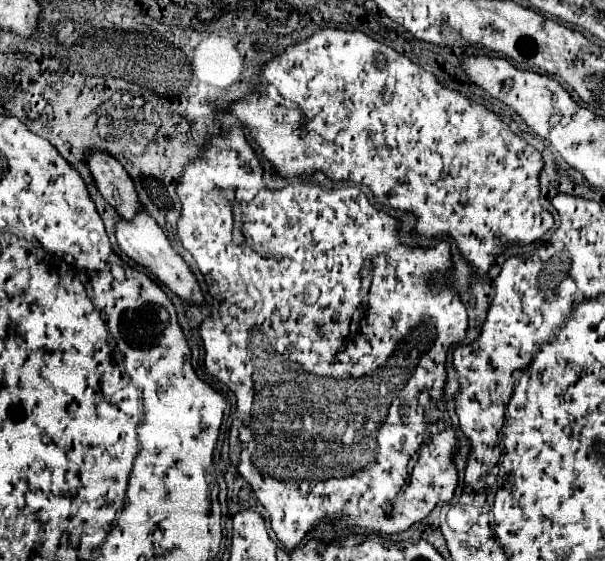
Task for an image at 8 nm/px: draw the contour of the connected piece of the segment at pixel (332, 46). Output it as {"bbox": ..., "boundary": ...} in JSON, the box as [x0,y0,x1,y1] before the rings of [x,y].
{"bbox":[232,29,554,275],"boundary":[[[322,29],[314,33],[310,39],[298,45],[290,45],[280,57],[272,59],[266,67],[262,67],[260,85],[258,91],[246,97],[244,101],[238,101],[232,105],[232,113],[240,119],[244,127],[250,129],[254,141],[264,149],[264,157],[272,161],[276,167],[276,175],[280,179],[286,177],[298,177],[302,173],[310,175],[314,171],[324,171],[332,181],[346,181],[352,185],[362,185],[372,189],[374,201],[380,205],[390,205],[394,209],[406,209],[412,211],[418,217],[416,235],[420,237],[434,237],[444,235],[446,239],[454,239],[460,247],[462,255],[470,261],[470,265],[476,269],[478,275],[486,275],[488,267],[496,261],[496,257],[508,249],[510,245],[530,245],[538,237],[542,237],[552,225],[554,219],[548,211],[542,209],[538,203],[540,197],[540,185],[538,185],[538,173],[542,171],[542,155],[536,147],[520,139],[510,131],[510,127],[490,109],[484,105],[478,105],[470,101],[468,97],[460,95],[458,91],[442,87],[432,73],[426,69],[414,65],[408,57],[396,53],[384,43],[374,41],[372,37],[360,33],[360,31],[340,31],[340,29]]]}

